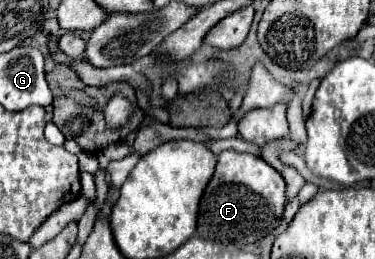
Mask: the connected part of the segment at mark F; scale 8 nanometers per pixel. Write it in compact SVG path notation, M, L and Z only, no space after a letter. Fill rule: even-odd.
M223 151L201 197L197 235L217 243L255 243L279 225L283 209L285 181L271 165L249 153Z

